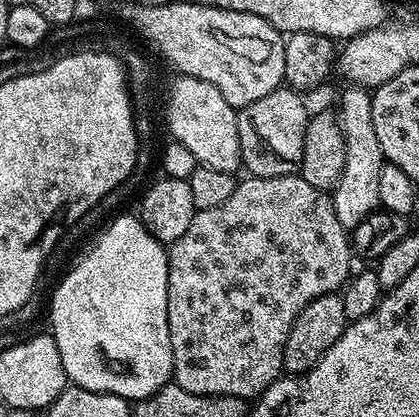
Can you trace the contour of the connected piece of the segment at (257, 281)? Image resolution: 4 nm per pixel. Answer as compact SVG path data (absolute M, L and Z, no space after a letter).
M296 174L281 175L280 177L253 177L244 176L244 181L240 180L236 184L233 195L229 195L229 199L225 199L225 203L217 203L217 207L209 207L208 209L196 209L193 215L193 223L189 223L189 228L185 230L185 235L181 235L181 239L177 239L170 246L167 254L167 266L169 267L169 287L167 288L167 322L169 323L169 343L173 351L173 381L174 384L180 385L185 391L193 391L193 395L237 395L238 397L246 397L248 399L258 398L260 393L264 393L271 384L278 381L283 373L283 352L285 351L285 339L289 339L289 331L293 327L293 323L297 319L297 315L301 315L301 311L305 311L305 307L309 307L309 303L313 303L313 299L321 299L321 295L329 295L330 293L339 293L343 286L347 284L352 276L351 261L353 262L353 254L351 252L351 242L349 240L348 230L343 228L343 224L337 219L337 211L331 202L331 193L313 187L310 183L305 183L305 179Z

